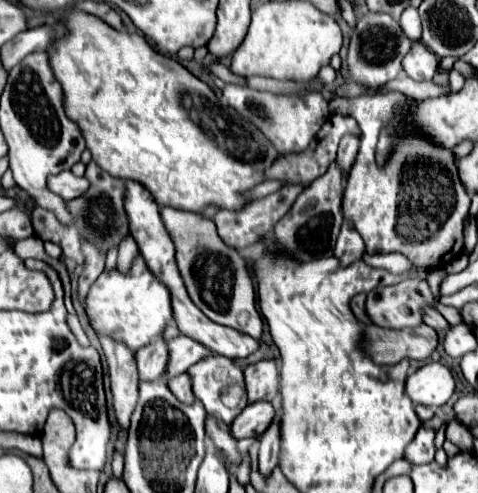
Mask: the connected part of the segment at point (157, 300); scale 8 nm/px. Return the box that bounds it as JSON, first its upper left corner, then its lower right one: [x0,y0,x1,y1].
[86,255,174,351]

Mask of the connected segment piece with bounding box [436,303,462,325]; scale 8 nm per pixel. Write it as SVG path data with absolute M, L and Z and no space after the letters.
M438 303L436 309L444 315L444 319L446 319L450 325L458 325L458 323L462 323L462 315L460 315L458 309L454 309L454 307L446 307L446 305L442 305L442 303Z

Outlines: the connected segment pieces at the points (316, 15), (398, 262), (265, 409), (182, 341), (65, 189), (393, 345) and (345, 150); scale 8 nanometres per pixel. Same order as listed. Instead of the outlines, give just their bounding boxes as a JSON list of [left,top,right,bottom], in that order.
[[230,1,342,81],[362,253,412,273],[230,401,274,439],[164,335,214,379],[48,171,88,201],[364,325,438,365],[338,135,358,175]]

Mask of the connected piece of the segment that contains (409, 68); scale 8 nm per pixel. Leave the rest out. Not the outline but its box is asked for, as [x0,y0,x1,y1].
[402,43,438,81]

